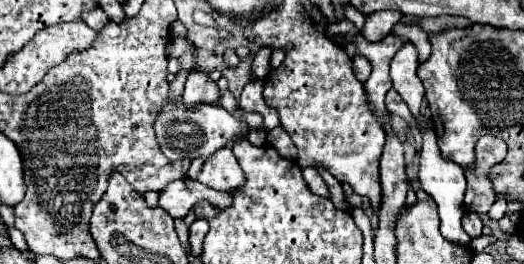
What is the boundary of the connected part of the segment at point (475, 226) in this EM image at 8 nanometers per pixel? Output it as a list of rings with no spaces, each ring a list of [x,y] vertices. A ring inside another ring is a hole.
[[[466,212],[462,217],[462,227],[471,239],[482,235],[483,224],[477,213]]]

